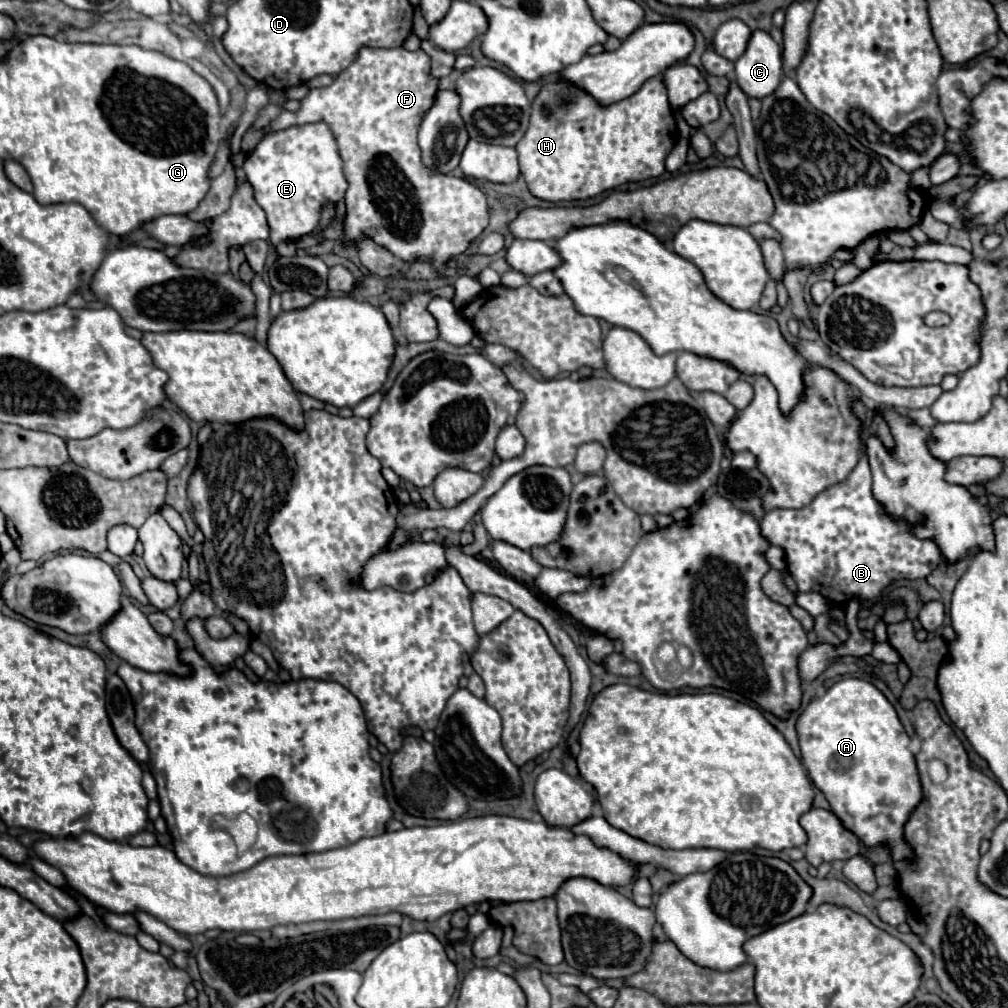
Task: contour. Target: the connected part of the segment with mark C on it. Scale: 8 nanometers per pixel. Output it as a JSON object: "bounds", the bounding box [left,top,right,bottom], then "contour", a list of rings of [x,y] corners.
{"bounds":[735,30,781,98],"contour":[[[755,30],[745,54],[735,62],[735,82],[749,98],[765,98],[781,84],[781,48],[769,32]]]}

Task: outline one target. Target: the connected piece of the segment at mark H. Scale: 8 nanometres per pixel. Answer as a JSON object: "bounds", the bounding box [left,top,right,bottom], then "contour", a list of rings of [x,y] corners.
{"bounds":[519,78,677,202],"contour":[[[663,78],[647,80],[639,92],[603,106],[569,80],[541,86],[531,102],[531,122],[519,140],[519,168],[529,192],[547,202],[595,198],[627,182],[659,178],[665,158],[677,144],[677,120],[667,100]]]}

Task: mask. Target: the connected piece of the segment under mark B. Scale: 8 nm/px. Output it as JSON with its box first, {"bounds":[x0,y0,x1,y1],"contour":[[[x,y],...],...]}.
{"bounds":[761,452,941,606],"contour":[[[861,452],[857,468],[841,484],[823,490],[809,506],[799,510],[771,510],[761,522],[761,534],[771,546],[785,550],[787,570],[797,582],[799,592],[817,592],[831,606],[841,606],[847,600],[859,598],[861,602],[871,602],[881,596],[881,592],[891,584],[891,580],[903,576],[907,580],[927,578],[931,564],[941,560],[939,546],[933,540],[917,540],[905,522],[891,520],[871,492],[871,472],[865,452]]]}

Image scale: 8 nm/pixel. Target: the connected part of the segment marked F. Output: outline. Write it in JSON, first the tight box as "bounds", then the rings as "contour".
{"bounds":[265,46,489,274],"contour":[[[403,46],[389,50],[361,48],[357,60],[343,70],[331,86],[311,90],[301,100],[301,108],[297,112],[283,110],[273,122],[269,122],[269,126],[265,126],[265,132],[269,134],[307,122],[329,124],[343,158],[343,174],[349,182],[345,194],[347,214],[343,218],[341,240],[357,246],[359,240],[369,238],[405,262],[429,260],[433,270],[443,274],[447,270],[447,262],[453,256],[463,254],[469,244],[483,234],[489,224],[489,208],[485,194],[475,184],[463,178],[441,174],[423,164],[421,148],[417,144],[417,130],[437,92],[437,80],[429,76],[429,68],[431,58],[423,50],[409,52]]]}

